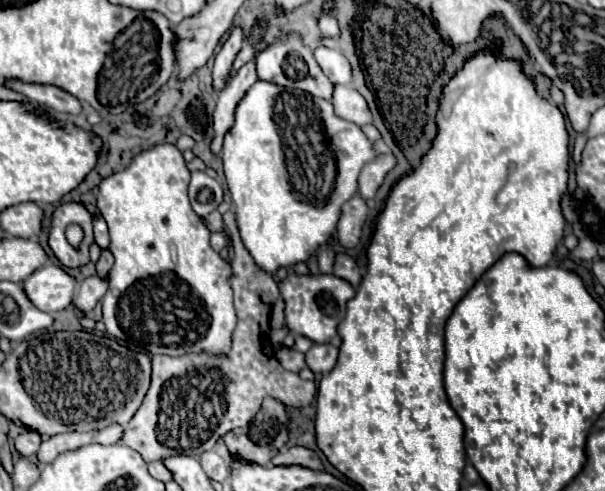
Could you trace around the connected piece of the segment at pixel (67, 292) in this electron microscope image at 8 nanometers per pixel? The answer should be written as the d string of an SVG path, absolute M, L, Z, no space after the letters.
M44 265L24 281L24 291L32 303L46 313L66 309L74 301L76 279L60 265Z

